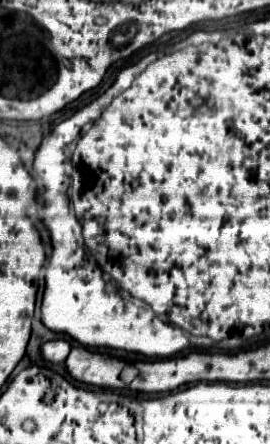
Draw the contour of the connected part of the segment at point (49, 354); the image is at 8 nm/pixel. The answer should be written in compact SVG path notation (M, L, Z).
M53 339L53 341L47 341L43 347L41 347L41 353L43 353L43 359L49 361L49 363L63 363L67 359L71 351L71 343L65 341L65 339Z

